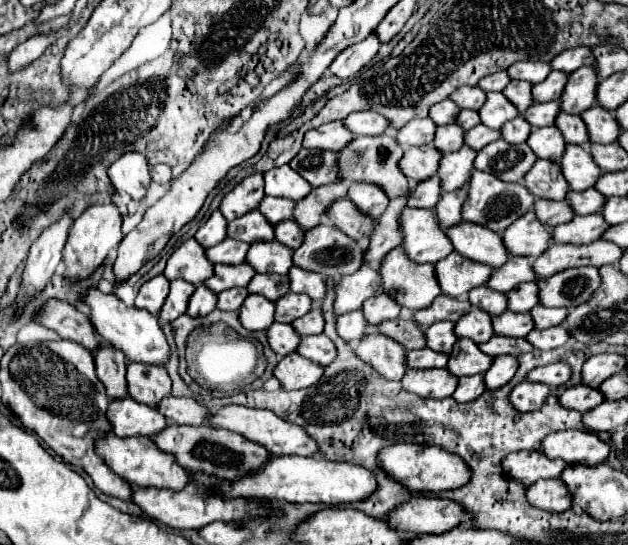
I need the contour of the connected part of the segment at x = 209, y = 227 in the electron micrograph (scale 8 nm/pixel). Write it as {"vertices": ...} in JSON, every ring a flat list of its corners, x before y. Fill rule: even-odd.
{"vertices":[[213,211,211,217,207,219,207,223,197,231,195,239,203,245,203,247,211,247,217,245,219,241,223,241,227,237,227,219,219,213]]}

